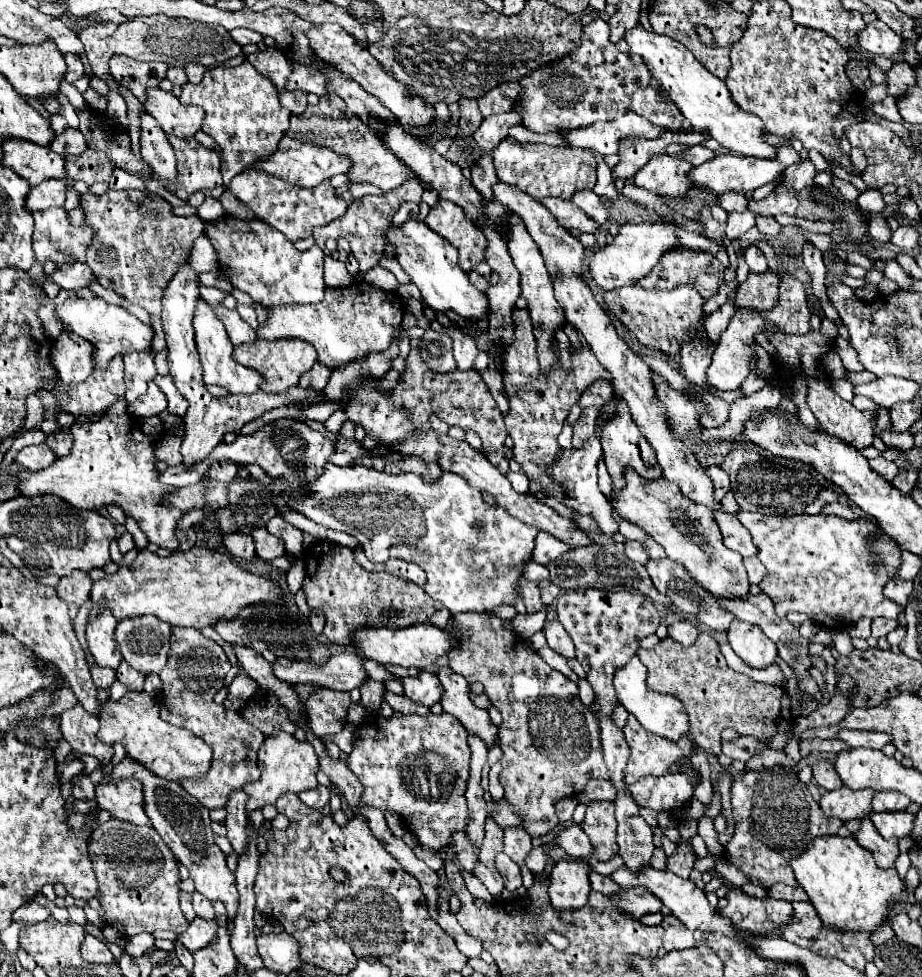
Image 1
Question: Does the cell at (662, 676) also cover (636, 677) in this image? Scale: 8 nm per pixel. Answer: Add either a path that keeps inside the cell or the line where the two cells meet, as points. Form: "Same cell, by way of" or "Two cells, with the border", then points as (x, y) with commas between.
Two cells, with the border (636, 655), (640, 658), (642, 664), (647, 666), (647, 685), (654, 692), (671, 694), (682, 701), (688, 715), (689, 735)

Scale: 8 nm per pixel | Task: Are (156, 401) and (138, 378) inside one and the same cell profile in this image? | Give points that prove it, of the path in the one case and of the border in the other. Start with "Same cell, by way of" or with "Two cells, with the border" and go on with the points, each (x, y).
Two cells, with the border (127, 403), (135, 402), (140, 396), (146, 394), (147, 385), (151, 381), (154, 381)

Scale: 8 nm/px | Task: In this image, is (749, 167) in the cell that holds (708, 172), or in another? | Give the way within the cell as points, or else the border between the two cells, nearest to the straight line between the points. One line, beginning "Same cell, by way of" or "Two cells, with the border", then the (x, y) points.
Same cell, by way of (729, 172)

